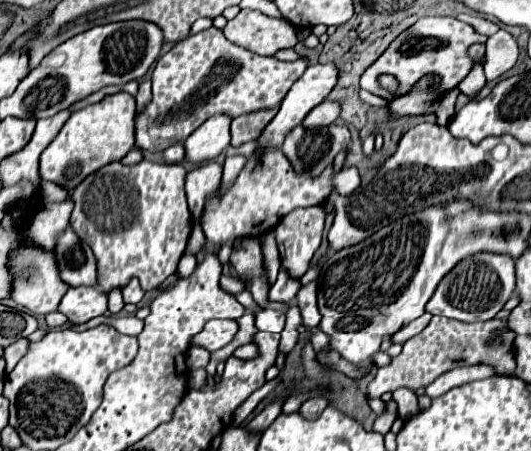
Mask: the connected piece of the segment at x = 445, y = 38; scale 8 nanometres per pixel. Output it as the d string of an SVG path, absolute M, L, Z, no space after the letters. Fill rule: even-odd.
M422 17L410 29L402 31L388 45L388 49L374 61L374 65L370 65L362 73L360 87L374 95L380 95L380 97L400 97L400 95L408 93L422 75L436 73L436 75L440 75L442 91L448 91L448 89L456 87L466 77L466 73L472 69L472 61L468 57L468 47L472 43L484 43L486 39L488 39L486 35L480 35L478 31L474 31L472 25L462 23L456 17ZM380 73L390 73L390 75L398 77L398 81L400 81L398 93L388 95L380 89L380 85L376 81Z

